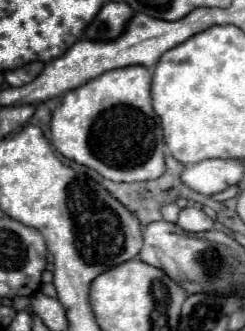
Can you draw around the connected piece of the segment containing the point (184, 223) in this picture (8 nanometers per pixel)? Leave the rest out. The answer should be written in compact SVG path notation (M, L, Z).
M185 207L179 211L177 225L189 233L199 233L213 229L213 219L209 219L199 207Z

